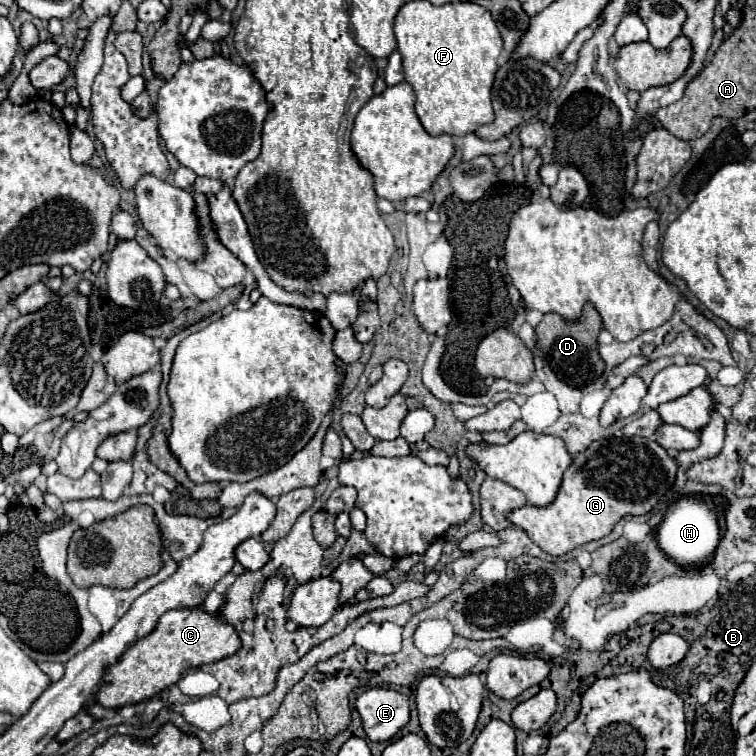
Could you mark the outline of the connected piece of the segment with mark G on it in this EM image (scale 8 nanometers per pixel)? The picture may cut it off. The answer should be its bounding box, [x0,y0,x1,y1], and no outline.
[508,437,676,555]

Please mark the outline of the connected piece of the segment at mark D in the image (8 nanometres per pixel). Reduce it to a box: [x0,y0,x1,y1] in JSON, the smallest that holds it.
[536,303,604,387]

